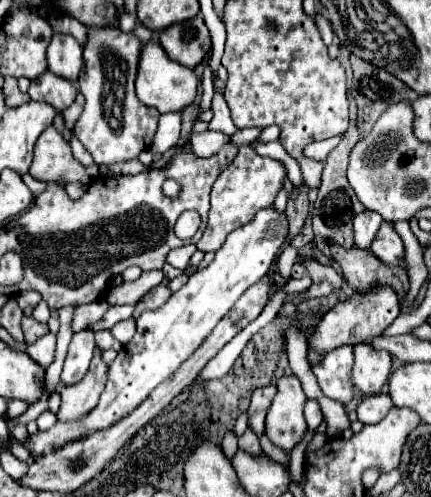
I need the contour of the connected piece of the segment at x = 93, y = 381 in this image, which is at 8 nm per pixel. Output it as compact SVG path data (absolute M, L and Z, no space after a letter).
M96 347L96 355L92 359L92 365L90 365L90 371L86 373L86 377L76 385L58 387L60 397L62 397L58 421L80 419L88 411L92 411L92 407L96 407L98 397L104 391L106 375L108 375L108 363L102 359L102 351Z

